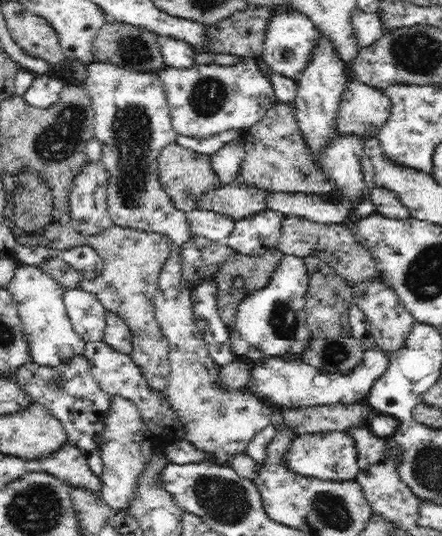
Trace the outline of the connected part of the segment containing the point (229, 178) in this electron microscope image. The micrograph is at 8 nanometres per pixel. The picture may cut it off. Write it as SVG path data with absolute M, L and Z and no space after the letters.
M229 142L214 154L210 154L216 175L222 185L238 183L238 172L240 172L240 162L244 160L245 148L243 143Z

